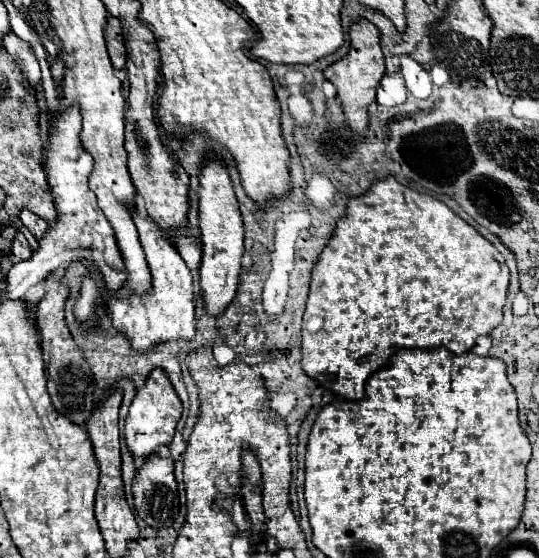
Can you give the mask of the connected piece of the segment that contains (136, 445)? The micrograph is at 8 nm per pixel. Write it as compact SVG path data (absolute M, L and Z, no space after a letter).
M154 368L146 380L146 384L136 392L128 416L126 416L126 428L124 428L124 436L126 436L126 444L132 452L132 456L136 460L144 460L148 456L152 456L154 452L158 452L160 446L168 446L172 442L176 424L182 416L182 402L178 398L178 394L174 392L172 382L168 380L166 372L162 368Z

